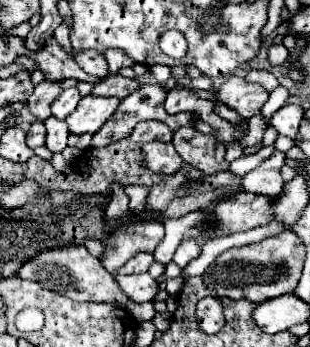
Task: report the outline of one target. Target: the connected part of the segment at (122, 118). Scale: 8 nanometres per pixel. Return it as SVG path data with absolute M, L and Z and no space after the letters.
M145 85L145 87L135 89L129 97L125 97L121 101L119 109L115 111L115 117L111 117L111 121L107 121L107 125L103 125L103 129L99 129L99 133L93 135L91 145L105 147L109 143L115 143L115 141L127 137L127 133L131 133L135 123L139 123L143 119L159 119L159 121L167 123L171 127L171 131L179 129L181 125L189 125L191 113L169 115L165 111L165 107L163 107L165 93L161 89L163 89L161 85Z

